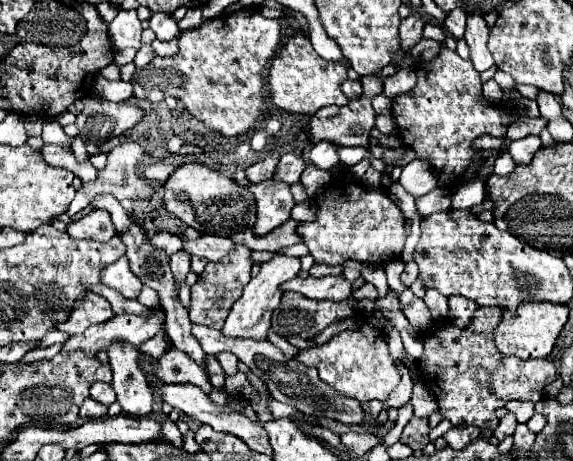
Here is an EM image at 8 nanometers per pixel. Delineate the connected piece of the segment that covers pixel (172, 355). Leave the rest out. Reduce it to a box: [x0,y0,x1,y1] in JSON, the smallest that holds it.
[156,348,212,392]

